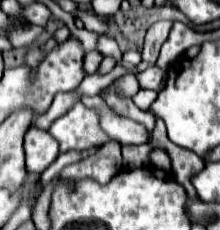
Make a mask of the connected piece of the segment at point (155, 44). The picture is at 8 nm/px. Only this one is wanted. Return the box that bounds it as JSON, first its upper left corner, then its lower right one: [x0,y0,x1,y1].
[141,21,173,63]

